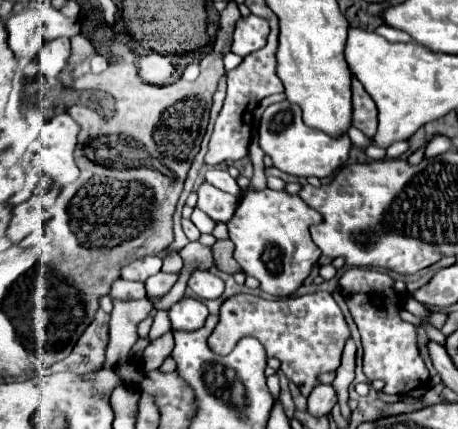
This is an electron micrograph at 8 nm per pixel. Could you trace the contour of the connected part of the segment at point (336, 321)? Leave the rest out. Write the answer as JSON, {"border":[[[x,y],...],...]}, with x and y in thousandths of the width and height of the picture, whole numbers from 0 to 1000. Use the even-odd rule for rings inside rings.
{"border":[[[710,678],[592,702],[557,688],[500,692],[483,711],[478,753],[456,781],[452,804],[474,828],[500,828],[517,790],[535,781],[566,790],[583,828],[614,841],[614,865],[653,902],[666,925],[699,895],[694,869],[731,865],[740,855],[753,795],[766,786],[740,711],[723,692],[723,683]]]}

